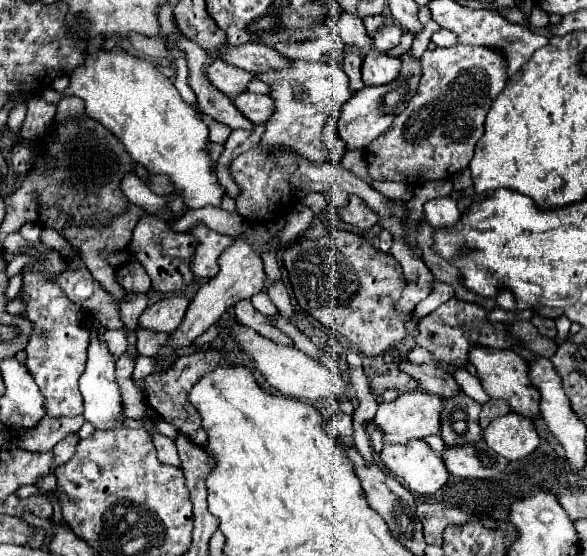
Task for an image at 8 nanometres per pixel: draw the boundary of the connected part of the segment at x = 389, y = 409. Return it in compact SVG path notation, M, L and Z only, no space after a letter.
M426 391L416 393L400 393L398 401L380 403L374 423L384 431L384 443L406 443L410 439L422 439L440 433L440 409L444 405L444 397L432 395Z

